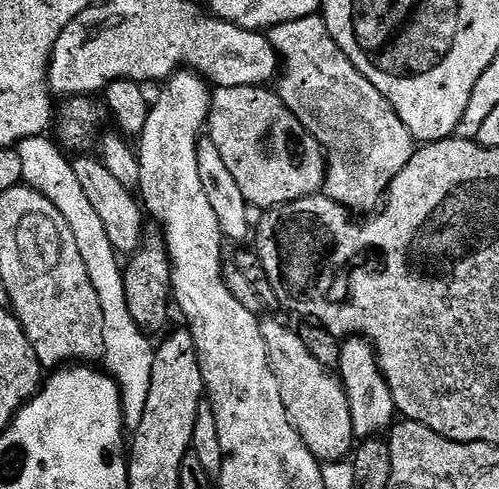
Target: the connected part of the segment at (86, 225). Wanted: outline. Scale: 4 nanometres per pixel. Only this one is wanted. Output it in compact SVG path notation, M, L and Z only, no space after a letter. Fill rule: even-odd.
M45 135L33 136L16 145L20 163L24 165L22 179L29 187L44 194L53 202L56 210L64 214L64 222L68 222L72 238L76 238L80 258L84 258L84 266L88 266L88 278L92 286L96 286L100 311L104 314L104 368L118 383L122 399L123 425L127 429L136 430L140 426L140 418L144 418L144 405L148 403L148 386L152 386L155 345L150 344L151 337L142 332L140 326L136 326L132 313L128 310L128 294L124 290L122 277L124 264L123 261L118 261L121 260L120 253L112 246L112 241L104 230L104 221L96 214L92 202L88 202L88 194L84 194L84 186L80 186L80 178L76 178L76 170L67 153L53 139L46 139Z

